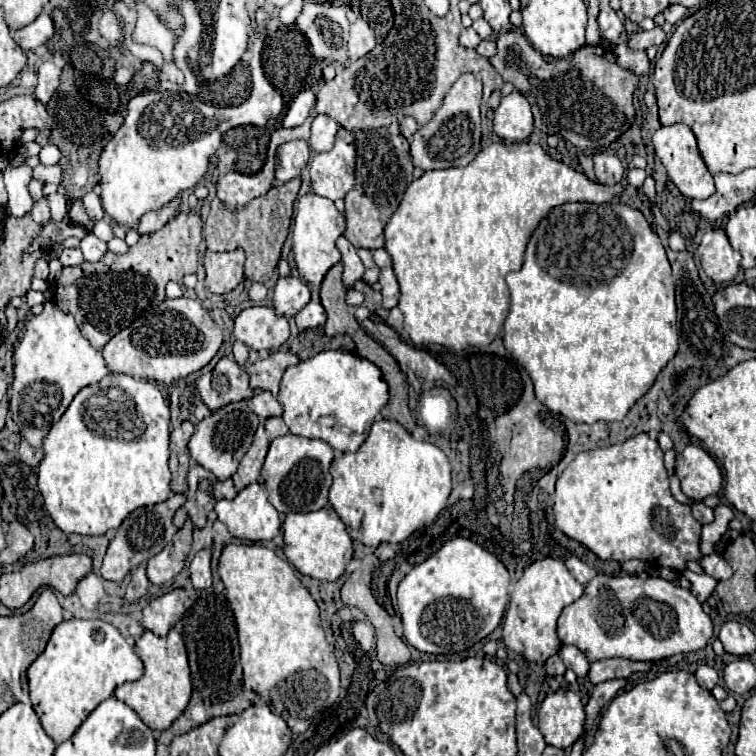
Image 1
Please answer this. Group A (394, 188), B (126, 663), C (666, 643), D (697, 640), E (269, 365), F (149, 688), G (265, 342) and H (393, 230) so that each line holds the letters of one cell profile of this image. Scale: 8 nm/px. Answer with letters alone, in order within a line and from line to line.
A
B
C D
E
F
G
H

